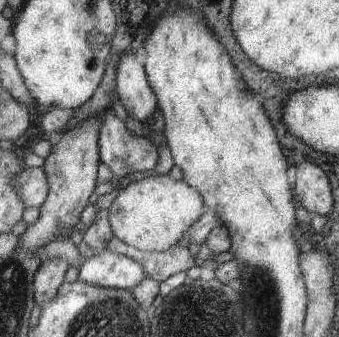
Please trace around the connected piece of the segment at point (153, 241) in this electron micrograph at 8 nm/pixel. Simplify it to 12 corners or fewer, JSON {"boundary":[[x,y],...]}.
{"boundary":[[174,172],[122,188],[116,238],[168,252],[208,208]]}

